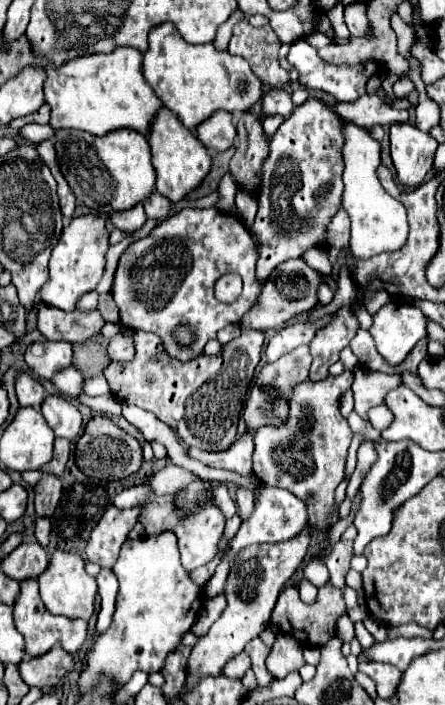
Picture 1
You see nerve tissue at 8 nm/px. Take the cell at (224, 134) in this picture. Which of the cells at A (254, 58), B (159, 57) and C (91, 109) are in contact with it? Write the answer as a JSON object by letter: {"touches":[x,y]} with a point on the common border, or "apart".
{"A":"apart","B":{"touches":[212,115]},"C":"apart"}

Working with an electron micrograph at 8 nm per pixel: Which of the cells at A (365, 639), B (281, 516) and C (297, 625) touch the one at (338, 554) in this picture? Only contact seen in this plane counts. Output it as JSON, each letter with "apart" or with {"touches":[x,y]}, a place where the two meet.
{"A":"apart","B":"apart","C":{"touches":[334,585]}}

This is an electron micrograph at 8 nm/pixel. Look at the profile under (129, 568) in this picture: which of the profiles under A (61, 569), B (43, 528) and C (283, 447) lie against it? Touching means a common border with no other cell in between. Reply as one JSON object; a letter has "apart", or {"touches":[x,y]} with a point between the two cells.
{"A":"apart","B":"apart","C":"apart"}

